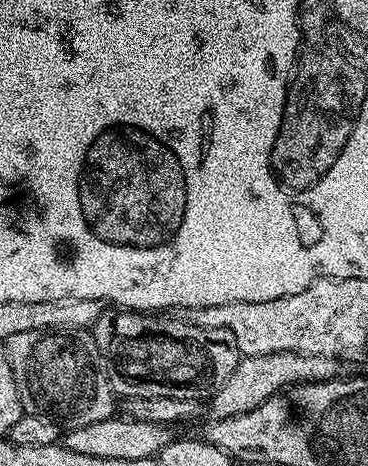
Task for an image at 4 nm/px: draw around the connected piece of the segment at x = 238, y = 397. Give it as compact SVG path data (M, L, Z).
M281 352L267 356L248 356L239 359L230 377L219 386L208 400L208 412L218 420L229 416L240 418L248 410L271 400L279 392L295 384L313 384L335 379L339 375L339 361L333 356L303 356L301 352Z

